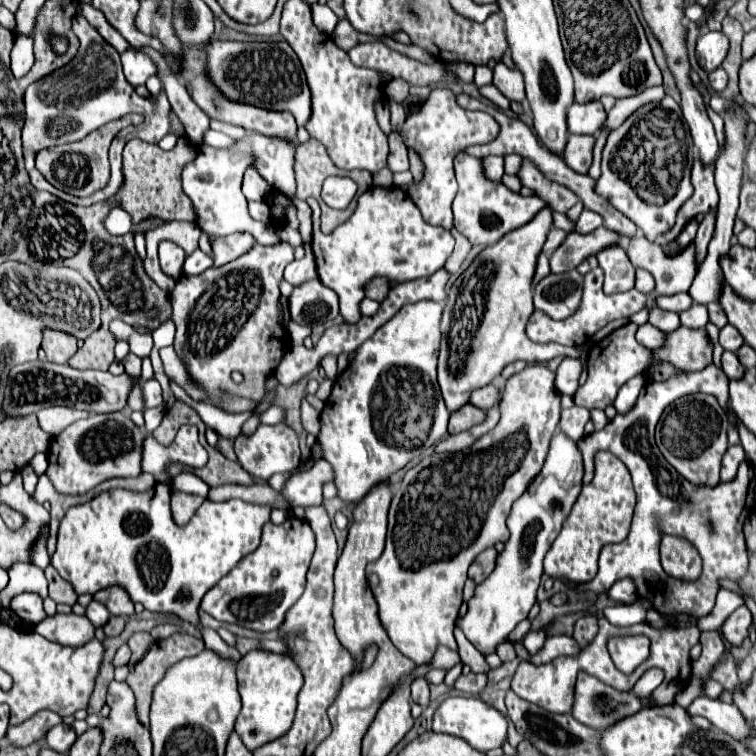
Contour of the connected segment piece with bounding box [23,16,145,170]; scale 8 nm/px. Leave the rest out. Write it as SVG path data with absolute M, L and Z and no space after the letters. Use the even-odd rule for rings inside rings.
M83 16L73 18L73 32L81 42L77 56L63 68L33 82L25 92L23 156L27 170L35 168L35 156L43 148L77 142L125 114L145 114L145 98L137 96L135 88L125 80L119 52Z

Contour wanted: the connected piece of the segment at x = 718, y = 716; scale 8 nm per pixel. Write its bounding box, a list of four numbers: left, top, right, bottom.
[687,698,753,740]

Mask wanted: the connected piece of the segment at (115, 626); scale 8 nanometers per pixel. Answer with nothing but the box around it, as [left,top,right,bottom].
[105,616,125,638]

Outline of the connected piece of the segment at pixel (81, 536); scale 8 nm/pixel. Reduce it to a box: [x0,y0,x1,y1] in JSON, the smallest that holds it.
[51,484,271,624]

